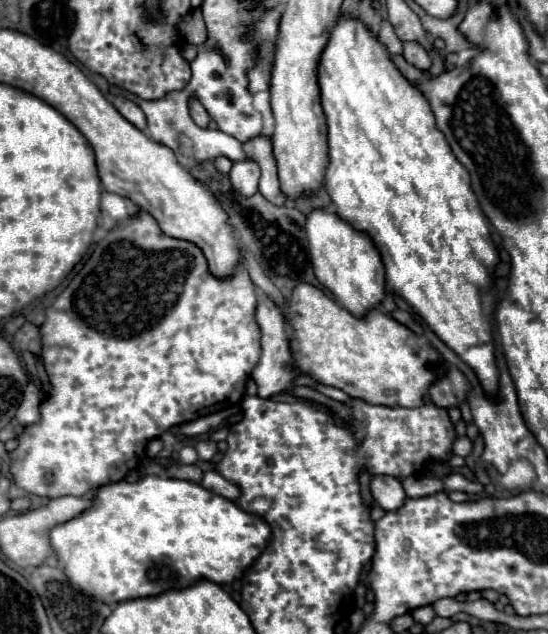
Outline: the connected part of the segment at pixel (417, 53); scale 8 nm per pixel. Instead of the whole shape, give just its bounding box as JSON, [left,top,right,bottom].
[403,43,431,75]

